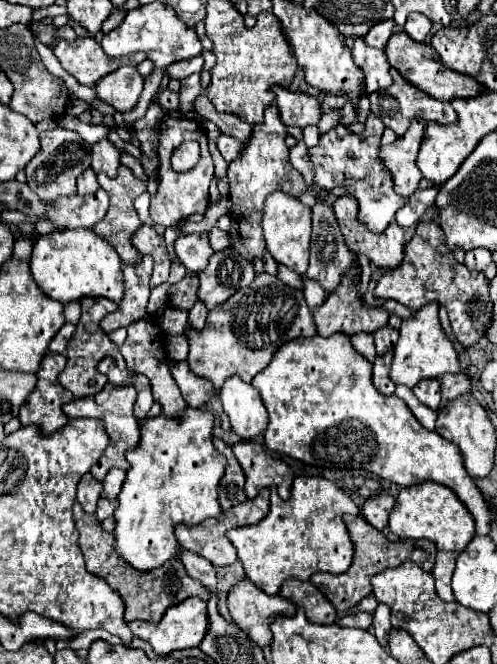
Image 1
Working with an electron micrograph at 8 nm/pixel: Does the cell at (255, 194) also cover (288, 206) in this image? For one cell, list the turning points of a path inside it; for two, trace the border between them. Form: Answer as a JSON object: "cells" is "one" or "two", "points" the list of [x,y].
{"cells":"two","points":[[266,251],[266,242],[262,231],[262,217],[267,196],[270,196],[273,192],[281,191],[295,198],[299,197]]}

